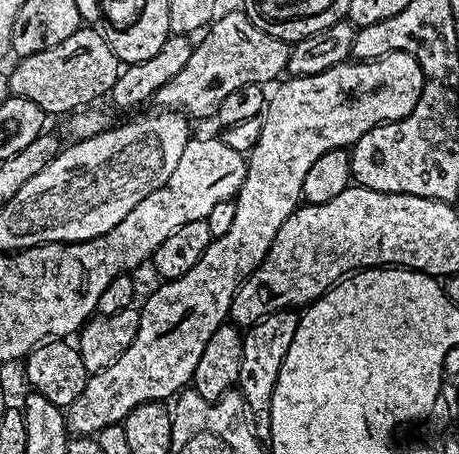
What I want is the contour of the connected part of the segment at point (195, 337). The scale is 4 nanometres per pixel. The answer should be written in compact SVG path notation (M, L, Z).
M396 50L392 54L385 54L383 58L347 60L341 62L339 66L328 68L328 72L316 72L316 76L287 77L285 79L286 82L279 81L273 87L273 89L275 88L274 95L272 93L269 95L264 107L264 113L261 115L262 127L260 128L260 140L256 140L256 144L246 158L244 184L239 188L236 197L233 199L236 204L236 216L232 219L232 225L228 227L228 232L224 232L224 236L215 238L213 242L210 242L204 252L204 256L200 256L198 263L190 271L184 272L184 276L163 281L161 284L158 284L162 286L156 287L147 296L146 303L140 306L140 328L136 332L136 340L132 340L132 344L128 344L128 348L124 348L123 354L113 364L108 364L108 368L89 375L84 384L84 392L80 392L80 396L76 396L76 400L72 400L72 404L65 407L64 413L66 416L67 431L74 436L96 436L104 428L125 422L128 412L132 412L132 408L140 408L140 404L144 404L145 402L161 402L163 400L173 399L179 391L189 387L196 372L196 364L200 361L200 356L204 353L204 347L208 345L208 339L211 338L212 332L216 332L216 328L220 328L227 321L230 313L230 305L236 296L236 292L242 287L243 280L261 264L268 252L268 248L272 244L272 240L276 240L276 232L280 232L280 224L284 224L284 220L288 220L288 216L292 216L292 212L298 209L302 202L304 176L308 172L308 168L312 168L312 163L320 160L320 156L324 156L324 152L353 147L354 143L360 140L360 136L364 136L364 132L368 132L377 126L383 126L385 122L395 122L404 116L408 116L408 112L412 112L412 108L416 108L416 100L420 100L420 96L422 95L422 80L422 69L418 61L412 56Z

